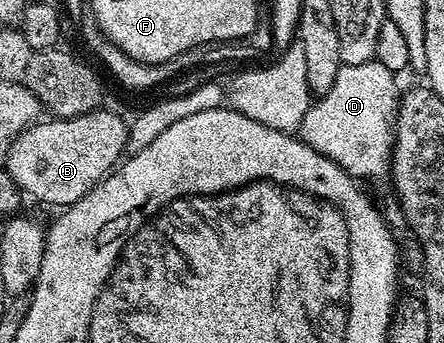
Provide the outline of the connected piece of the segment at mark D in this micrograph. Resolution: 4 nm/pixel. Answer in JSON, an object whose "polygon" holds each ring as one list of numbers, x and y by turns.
{"polygon":[[376,61,341,66,335,85,331,85,325,95,310,102,299,137,308,147,335,160,358,180,377,175,384,167,386,170,387,151,381,148,381,135,392,136,399,102,399,90,393,79,396,79,394,72]]}

